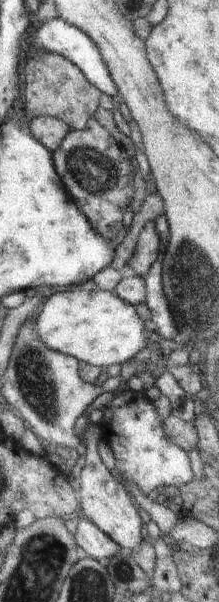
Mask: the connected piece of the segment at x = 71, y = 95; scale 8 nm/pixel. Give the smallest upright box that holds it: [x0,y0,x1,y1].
[22,52,102,130]

